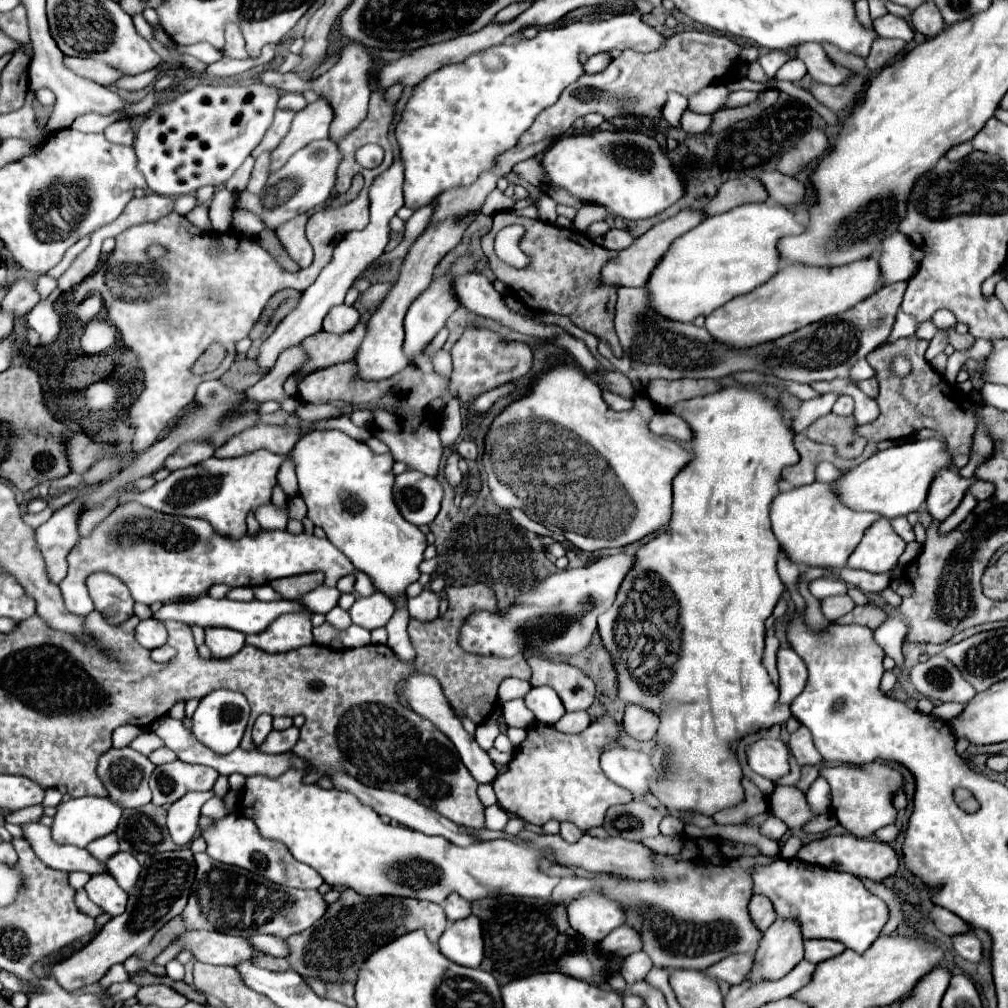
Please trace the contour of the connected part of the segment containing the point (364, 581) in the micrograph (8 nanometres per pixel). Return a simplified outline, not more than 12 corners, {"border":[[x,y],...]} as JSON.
{"border":[[361,571],[355,573],[354,589],[359,596],[375,592],[373,580]]}

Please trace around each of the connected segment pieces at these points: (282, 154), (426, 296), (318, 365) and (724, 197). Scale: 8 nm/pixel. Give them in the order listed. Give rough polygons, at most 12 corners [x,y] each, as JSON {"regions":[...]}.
{"regions":[[[323,98],[297,112],[271,152],[277,172],[297,150],[327,138],[333,110]],[[459,258],[409,306],[403,352],[411,360],[459,308],[451,278],[473,270]],[[367,322],[349,334],[321,330],[301,342],[305,376],[333,364],[355,362]],[[751,176],[723,182],[707,216],[741,204],[765,202],[767,192]]]}

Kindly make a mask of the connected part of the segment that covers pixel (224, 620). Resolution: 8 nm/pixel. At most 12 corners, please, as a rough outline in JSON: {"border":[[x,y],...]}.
{"border":[[211,598],[167,602],[159,620],[199,628],[263,632],[299,602]]}

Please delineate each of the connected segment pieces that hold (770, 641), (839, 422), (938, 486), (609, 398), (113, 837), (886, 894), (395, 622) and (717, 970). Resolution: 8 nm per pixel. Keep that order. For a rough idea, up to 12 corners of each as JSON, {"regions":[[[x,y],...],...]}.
{"regions":[[[767,636],[763,660],[767,660],[767,672],[777,684],[775,654],[779,640]],[[827,414],[805,430],[815,442],[833,446],[841,458],[857,458],[865,438],[853,416]],[[939,470],[927,494],[927,512],[945,520],[971,478]],[[603,390],[603,400],[613,410],[631,410],[633,400]],[[117,834],[93,840],[87,850],[105,862],[119,850]],[[857,876],[873,894],[889,904],[891,916],[881,936],[889,936],[903,920],[901,898],[885,882]],[[398,596],[395,614],[385,626],[389,648],[411,660],[413,646],[407,636],[407,597]],[[731,954],[705,972],[729,984],[741,984],[753,956]]]}

